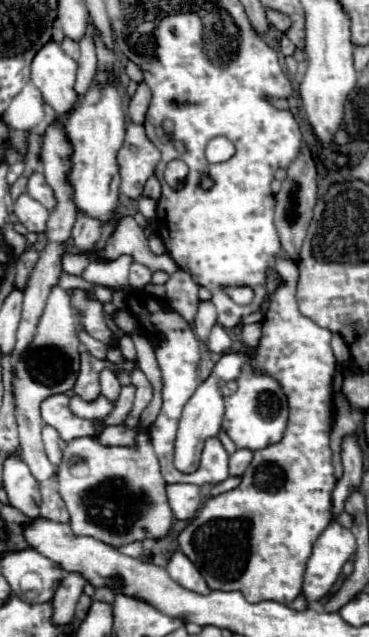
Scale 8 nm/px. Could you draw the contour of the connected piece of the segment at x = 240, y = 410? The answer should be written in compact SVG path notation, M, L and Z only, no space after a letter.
M245 366L237 378L237 392L225 398L225 414L223 414L223 428L227 430L229 438L237 444L237 448L259 450L269 444L275 444L283 438L285 426L289 420L289 406L281 384L251 366Z

